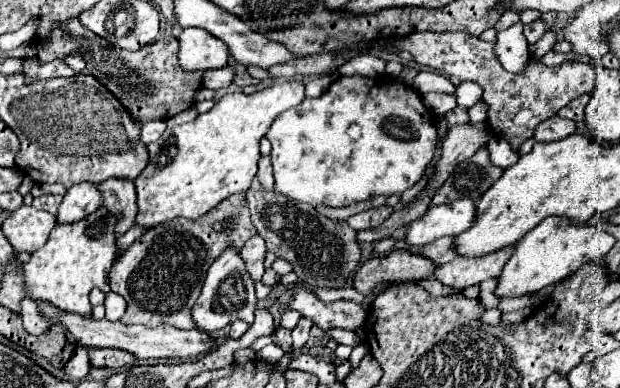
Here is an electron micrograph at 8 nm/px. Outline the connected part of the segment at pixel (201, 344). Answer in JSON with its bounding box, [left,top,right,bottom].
[34,300,216,358]

